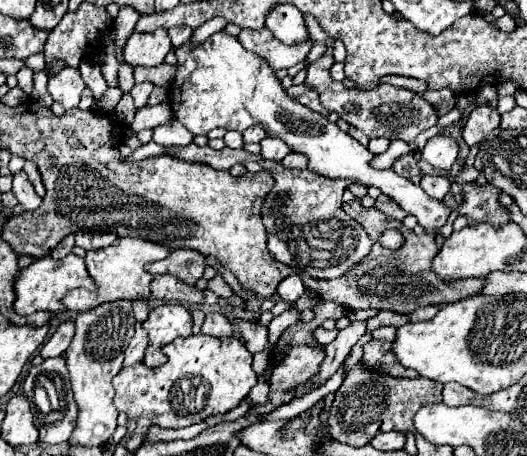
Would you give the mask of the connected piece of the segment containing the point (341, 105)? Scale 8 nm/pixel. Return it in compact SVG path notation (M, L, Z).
M305 16L305 22L307 22L311 38L317 44L325 44L327 46L325 54L307 68L305 84L319 92L321 104L329 112L337 112L339 118L343 118L347 124L359 128L363 134L367 134L367 138L385 136L389 140L399 138L399 140L405 140L405 142L411 142L417 134L421 134L427 128L435 126L437 114L435 114L433 106L429 102L425 102L421 96L417 96L415 92L409 92L409 90L403 90L403 88L395 88L391 84L381 84L377 90L371 90L371 92L367 92L367 90L347 90L341 82L331 80L329 68L335 62L333 60L333 52L331 52L333 50L333 38L329 38L319 28L319 24L313 20L313 16Z

